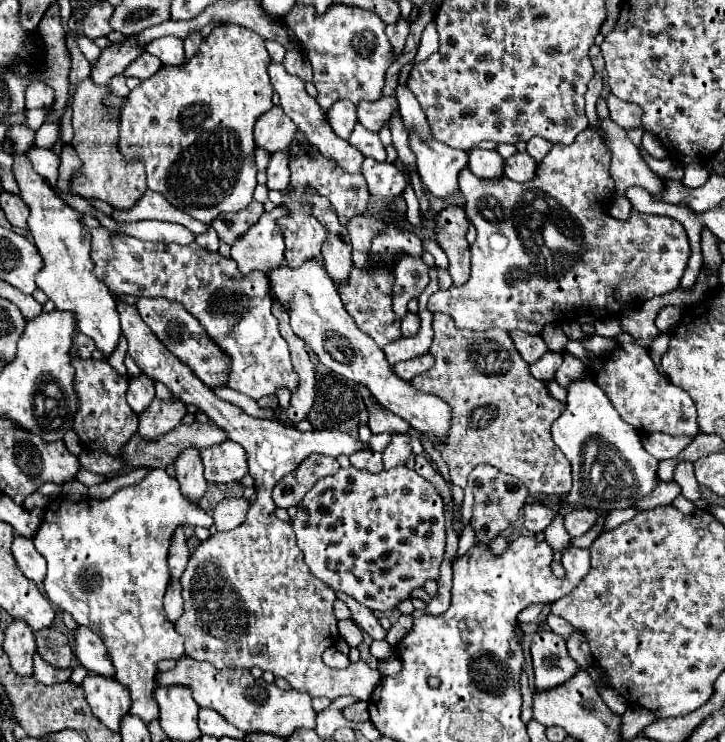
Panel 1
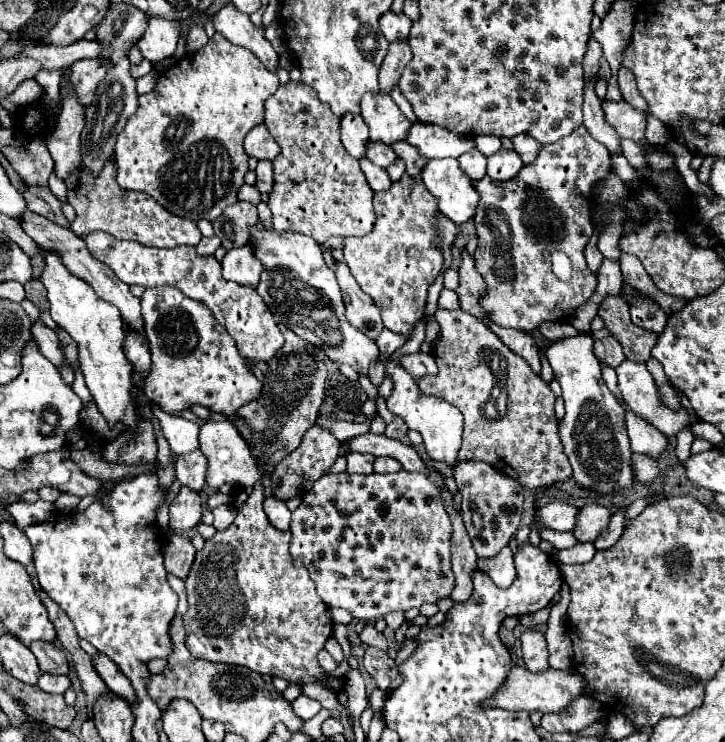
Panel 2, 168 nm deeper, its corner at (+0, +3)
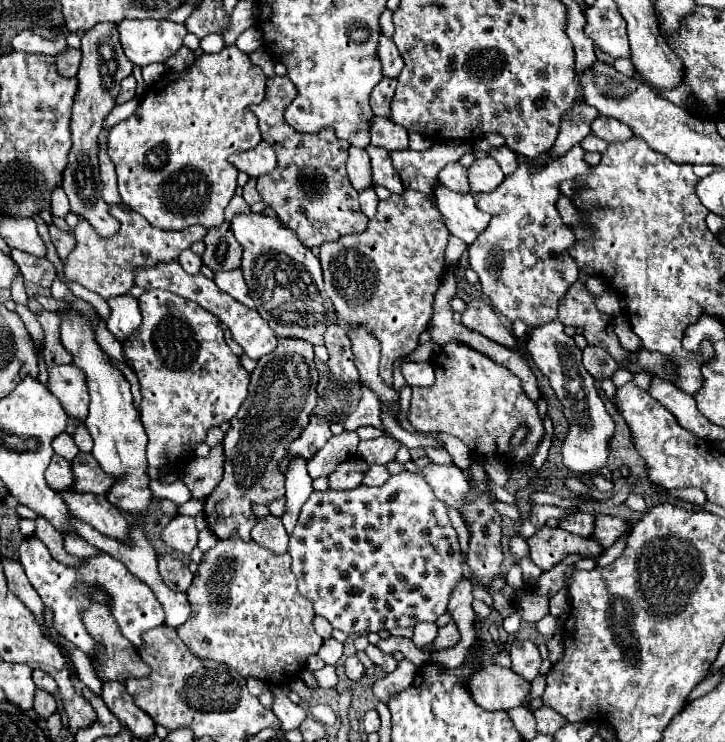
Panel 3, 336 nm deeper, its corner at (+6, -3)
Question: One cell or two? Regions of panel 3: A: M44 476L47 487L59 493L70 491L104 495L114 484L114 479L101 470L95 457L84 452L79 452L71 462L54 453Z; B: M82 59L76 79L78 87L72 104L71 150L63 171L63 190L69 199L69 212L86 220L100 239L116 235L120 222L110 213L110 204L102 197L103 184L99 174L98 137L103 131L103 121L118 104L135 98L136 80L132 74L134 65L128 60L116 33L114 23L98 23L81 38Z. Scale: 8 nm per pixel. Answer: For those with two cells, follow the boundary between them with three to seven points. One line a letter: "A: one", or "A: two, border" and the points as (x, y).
A: two, border (71, 462), (70, 470), (73, 479), (67, 487), (68, 490)
B: two, border (130, 75), (120, 83), (119, 91), (113, 99), (115, 105)

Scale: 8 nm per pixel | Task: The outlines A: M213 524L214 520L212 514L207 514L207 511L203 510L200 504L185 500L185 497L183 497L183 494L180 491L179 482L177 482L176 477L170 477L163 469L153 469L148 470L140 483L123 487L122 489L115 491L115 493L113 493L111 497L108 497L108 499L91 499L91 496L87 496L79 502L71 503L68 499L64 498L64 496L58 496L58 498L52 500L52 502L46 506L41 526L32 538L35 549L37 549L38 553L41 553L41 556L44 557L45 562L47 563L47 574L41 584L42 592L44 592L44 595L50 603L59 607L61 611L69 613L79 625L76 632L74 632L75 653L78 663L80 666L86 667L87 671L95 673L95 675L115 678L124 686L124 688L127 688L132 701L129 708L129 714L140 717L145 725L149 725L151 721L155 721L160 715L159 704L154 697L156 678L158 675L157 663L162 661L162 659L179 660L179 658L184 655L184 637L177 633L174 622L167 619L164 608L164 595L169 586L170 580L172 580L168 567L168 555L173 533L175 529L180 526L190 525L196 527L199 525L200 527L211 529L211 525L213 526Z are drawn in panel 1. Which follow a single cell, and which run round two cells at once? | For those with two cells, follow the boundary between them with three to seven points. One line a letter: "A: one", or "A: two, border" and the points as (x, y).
A: two, border (79, 626), (90, 628), (100, 638), (114, 668), (114, 677)

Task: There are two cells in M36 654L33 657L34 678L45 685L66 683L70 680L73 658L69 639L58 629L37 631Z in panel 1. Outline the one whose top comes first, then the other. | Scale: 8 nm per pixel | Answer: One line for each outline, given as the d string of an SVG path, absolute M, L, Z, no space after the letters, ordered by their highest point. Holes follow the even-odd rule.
M46 628L37 631L36 654L57 669L67 669L73 658L69 639L58 629Z
M35 654L33 657L34 664L34 678L39 683L45 685L55 685L59 683L66 683L70 680L72 669L57 669L53 668L47 661L44 661L42 657Z

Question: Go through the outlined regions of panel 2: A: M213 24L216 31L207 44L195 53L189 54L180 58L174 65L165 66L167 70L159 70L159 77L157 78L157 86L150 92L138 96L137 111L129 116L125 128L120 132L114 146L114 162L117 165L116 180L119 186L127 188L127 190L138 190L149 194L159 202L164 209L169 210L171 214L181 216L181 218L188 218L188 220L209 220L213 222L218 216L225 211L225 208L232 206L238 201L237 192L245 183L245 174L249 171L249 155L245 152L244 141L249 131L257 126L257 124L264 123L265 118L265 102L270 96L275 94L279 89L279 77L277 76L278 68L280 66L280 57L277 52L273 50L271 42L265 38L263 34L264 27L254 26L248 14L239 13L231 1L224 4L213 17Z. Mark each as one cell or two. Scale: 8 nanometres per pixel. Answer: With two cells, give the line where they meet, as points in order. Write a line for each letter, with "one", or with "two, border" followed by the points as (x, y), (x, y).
A: two, border (216, 33), (221, 33), (233, 44), (247, 48), (270, 72), (276, 74)

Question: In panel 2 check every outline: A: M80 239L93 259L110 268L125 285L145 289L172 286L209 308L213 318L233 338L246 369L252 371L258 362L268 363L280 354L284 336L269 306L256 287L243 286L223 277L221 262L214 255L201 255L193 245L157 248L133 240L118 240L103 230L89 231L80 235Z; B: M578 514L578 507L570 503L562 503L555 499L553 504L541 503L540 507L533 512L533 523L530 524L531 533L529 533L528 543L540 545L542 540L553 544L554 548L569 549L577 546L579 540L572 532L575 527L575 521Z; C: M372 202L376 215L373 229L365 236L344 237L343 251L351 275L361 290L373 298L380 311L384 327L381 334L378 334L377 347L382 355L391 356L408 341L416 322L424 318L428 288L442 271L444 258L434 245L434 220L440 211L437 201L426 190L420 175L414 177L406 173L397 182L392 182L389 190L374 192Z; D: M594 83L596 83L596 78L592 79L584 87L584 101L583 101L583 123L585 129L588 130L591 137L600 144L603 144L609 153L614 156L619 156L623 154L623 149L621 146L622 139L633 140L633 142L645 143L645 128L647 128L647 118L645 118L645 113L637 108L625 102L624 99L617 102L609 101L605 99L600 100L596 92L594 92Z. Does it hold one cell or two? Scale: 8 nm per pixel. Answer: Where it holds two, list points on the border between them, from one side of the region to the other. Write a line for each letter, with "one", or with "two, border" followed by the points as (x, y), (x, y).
A: one
B: two, border (571, 530), (560, 531), (542, 527), (539, 530), (539, 536), (542, 539)
C: two, border (383, 327), (396, 331), (408, 337)
D: two, border (602, 101), (601, 106), (604, 118), (622, 138)

